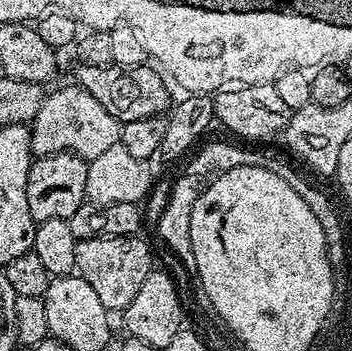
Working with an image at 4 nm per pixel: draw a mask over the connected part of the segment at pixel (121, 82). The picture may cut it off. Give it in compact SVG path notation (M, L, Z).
M112 63L108 66L80 64L74 80L80 89L89 91L89 95L93 95L93 99L97 99L97 103L101 103L101 107L105 107L105 111L109 111L109 115L116 117L120 123L166 114L172 101L164 74L158 68L150 69L147 65L119 64Z

